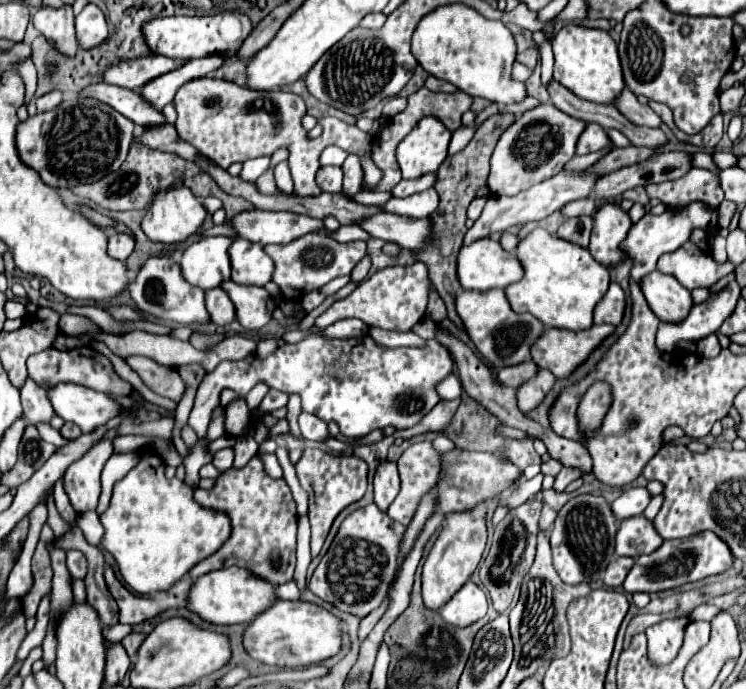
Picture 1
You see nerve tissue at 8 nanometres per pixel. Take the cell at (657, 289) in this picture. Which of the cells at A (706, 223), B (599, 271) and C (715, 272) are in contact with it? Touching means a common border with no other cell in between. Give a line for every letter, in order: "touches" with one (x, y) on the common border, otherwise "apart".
A: touches (646, 274)
B: apart
C: touches (674, 277)

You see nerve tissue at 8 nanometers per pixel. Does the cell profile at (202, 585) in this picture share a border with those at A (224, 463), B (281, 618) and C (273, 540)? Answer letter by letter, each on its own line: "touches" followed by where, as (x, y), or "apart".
A: apart
B: touches (260, 612)
C: touches (238, 567)

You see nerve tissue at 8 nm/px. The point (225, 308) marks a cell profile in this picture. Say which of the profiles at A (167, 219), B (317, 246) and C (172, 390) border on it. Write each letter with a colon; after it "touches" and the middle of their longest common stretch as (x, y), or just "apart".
A: apart
B: apart
C: apart

